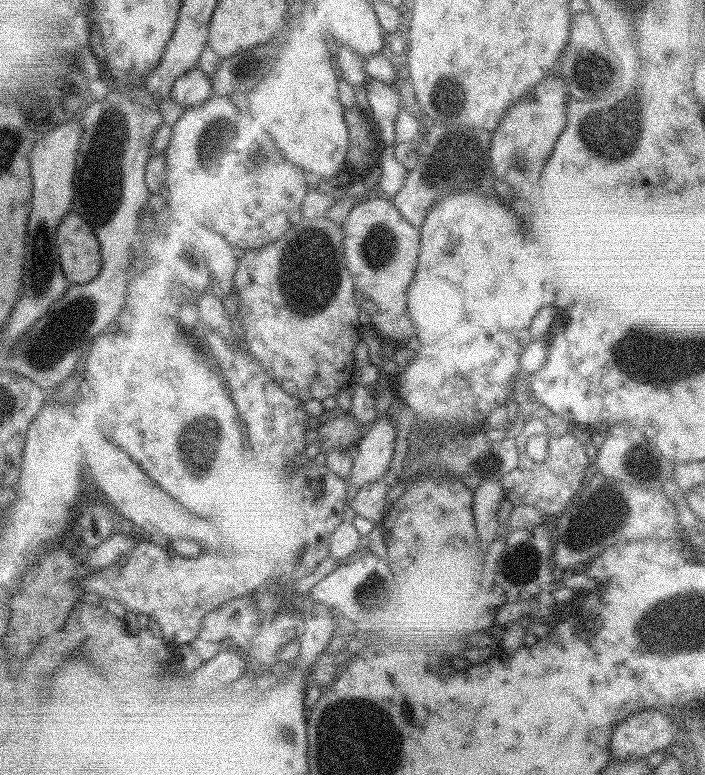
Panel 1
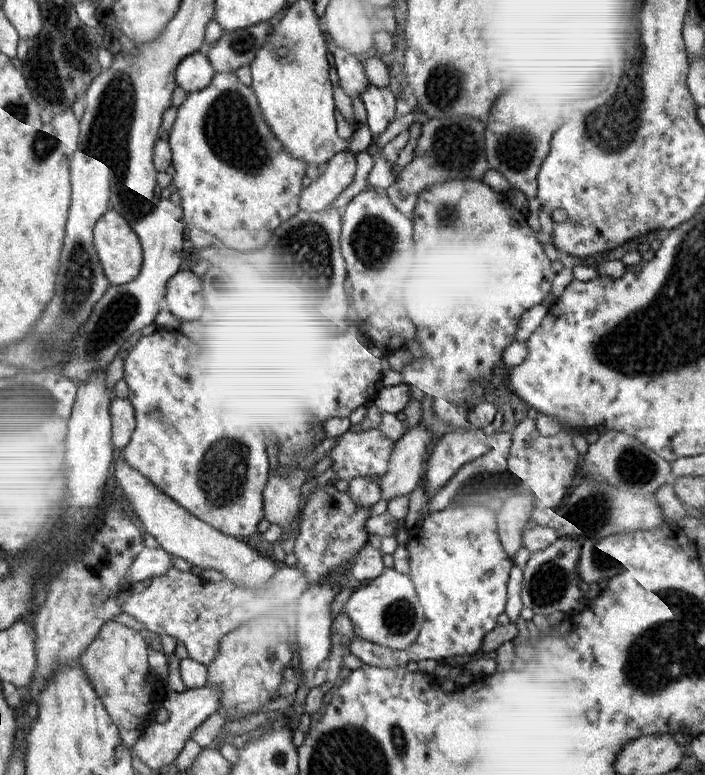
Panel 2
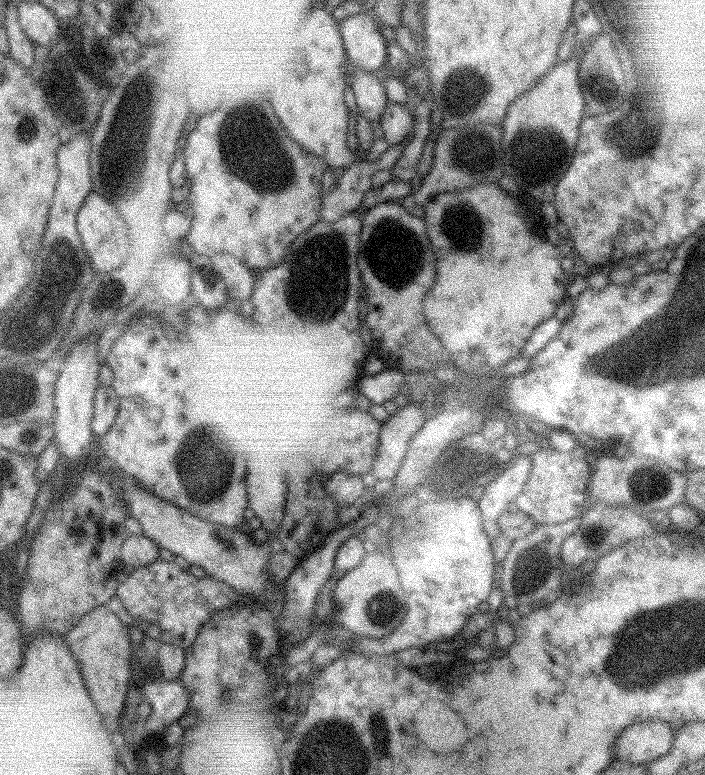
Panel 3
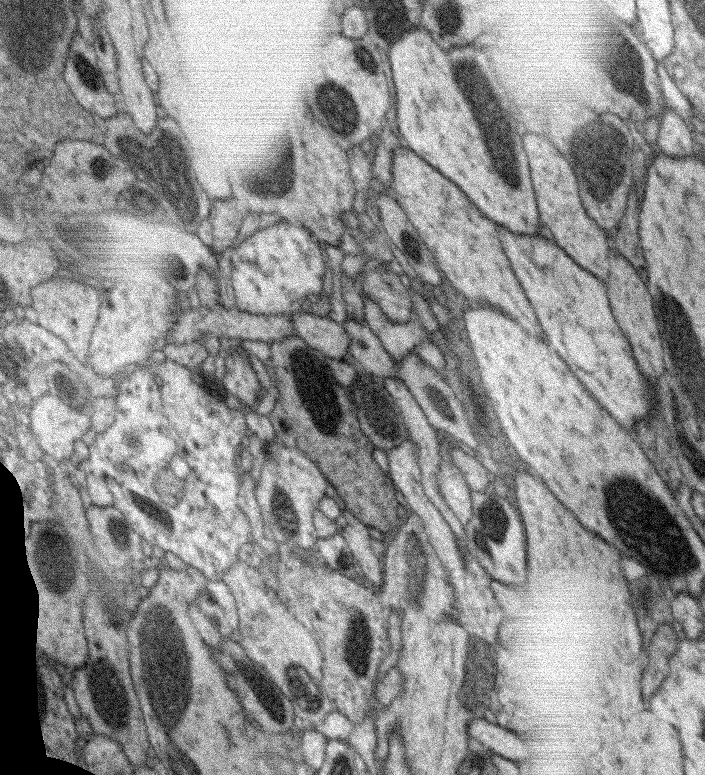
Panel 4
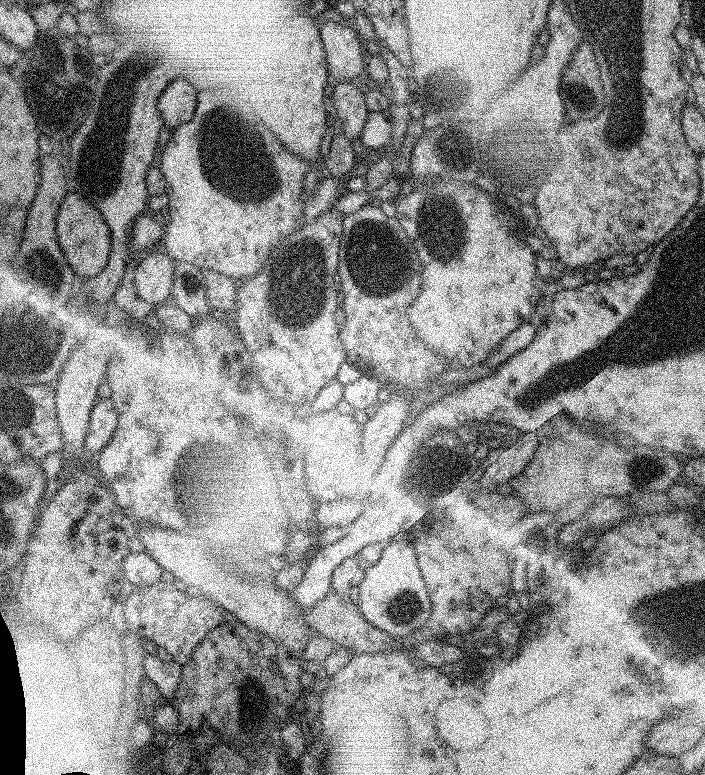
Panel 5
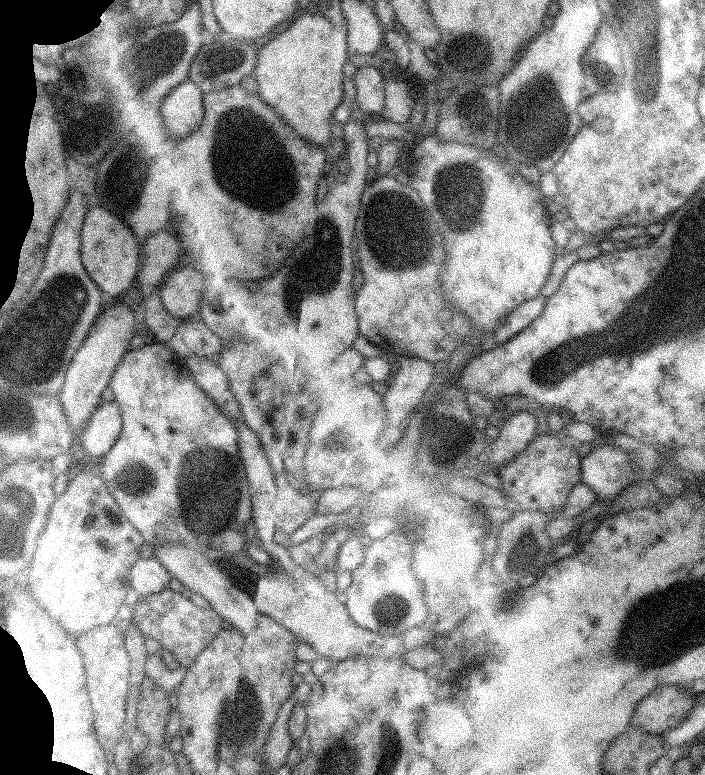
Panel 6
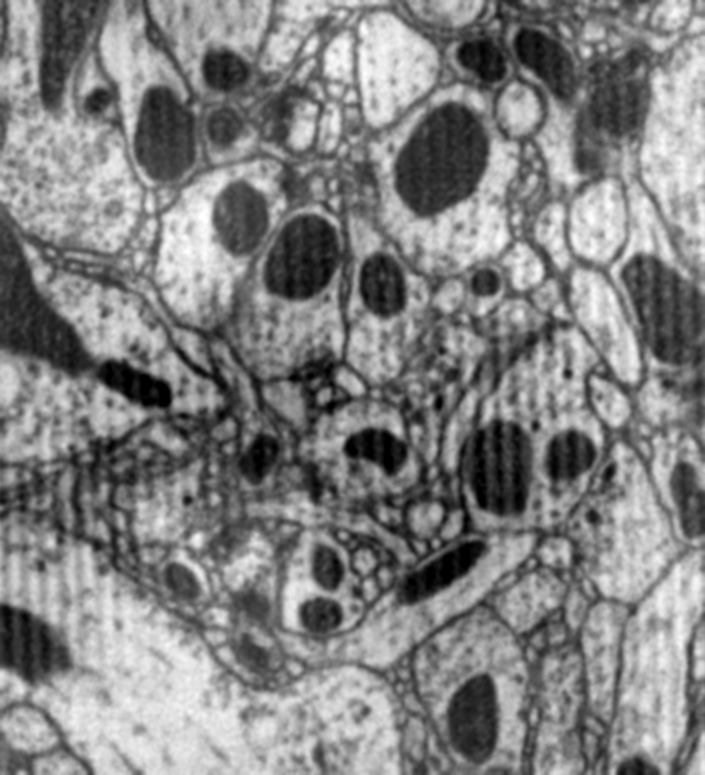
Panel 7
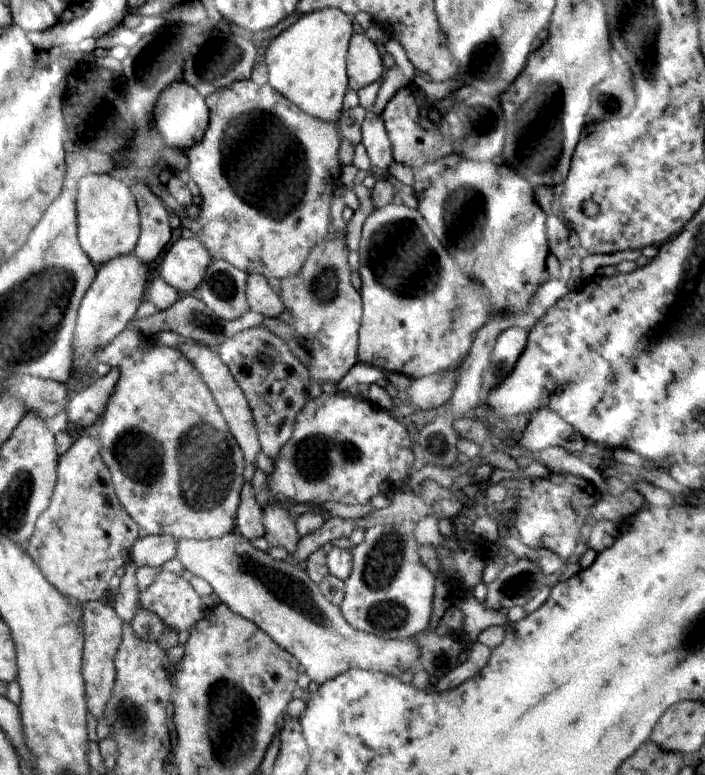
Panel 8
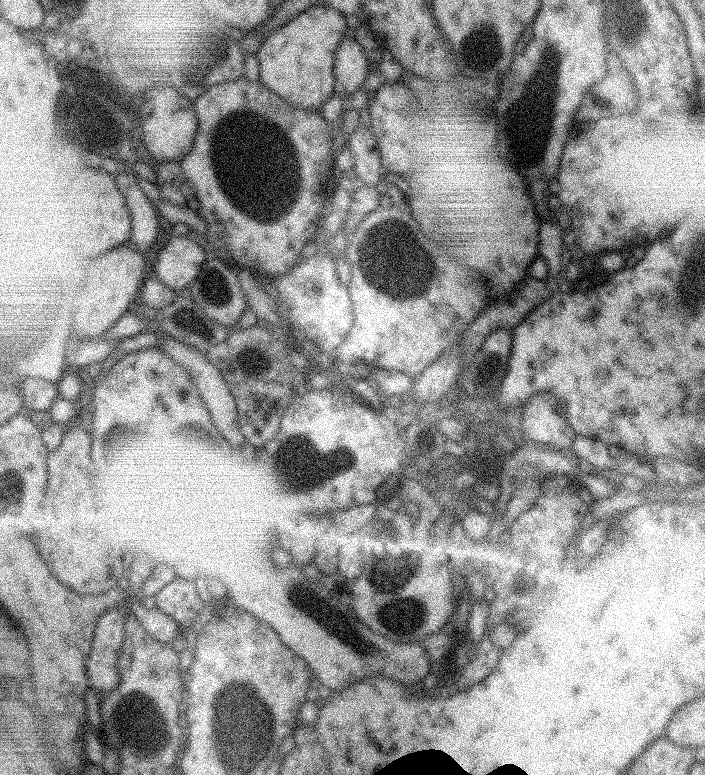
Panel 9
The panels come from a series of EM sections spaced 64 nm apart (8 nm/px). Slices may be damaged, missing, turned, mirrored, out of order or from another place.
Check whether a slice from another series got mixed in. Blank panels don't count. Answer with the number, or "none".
4

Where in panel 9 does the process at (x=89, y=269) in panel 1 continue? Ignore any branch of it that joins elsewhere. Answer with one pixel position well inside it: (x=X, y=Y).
(x=98, y=220)

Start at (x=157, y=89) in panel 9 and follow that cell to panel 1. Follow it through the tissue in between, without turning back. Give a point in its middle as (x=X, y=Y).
(x=191, y=90)

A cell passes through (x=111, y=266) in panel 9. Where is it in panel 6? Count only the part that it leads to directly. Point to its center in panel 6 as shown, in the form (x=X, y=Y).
(x=90, y=372)

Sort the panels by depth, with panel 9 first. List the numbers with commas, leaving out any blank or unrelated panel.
9, 8, 7, 6, 5, 3, 2, 1

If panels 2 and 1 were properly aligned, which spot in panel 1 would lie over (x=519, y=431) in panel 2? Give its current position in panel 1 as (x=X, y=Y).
(x=525, y=435)

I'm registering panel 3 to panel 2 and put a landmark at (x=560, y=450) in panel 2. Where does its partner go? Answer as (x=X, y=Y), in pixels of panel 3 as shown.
(x=576, y=462)

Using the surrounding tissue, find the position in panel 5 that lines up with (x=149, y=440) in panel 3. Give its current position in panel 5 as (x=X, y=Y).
(x=148, y=458)

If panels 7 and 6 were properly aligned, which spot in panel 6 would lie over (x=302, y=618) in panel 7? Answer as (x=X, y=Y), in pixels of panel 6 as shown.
(x=410, y=614)

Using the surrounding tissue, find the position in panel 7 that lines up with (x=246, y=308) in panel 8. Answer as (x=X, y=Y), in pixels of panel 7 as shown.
(x=458, y=308)

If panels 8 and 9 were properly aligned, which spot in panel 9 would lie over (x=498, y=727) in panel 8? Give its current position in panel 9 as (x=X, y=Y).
(x=508, y=727)

